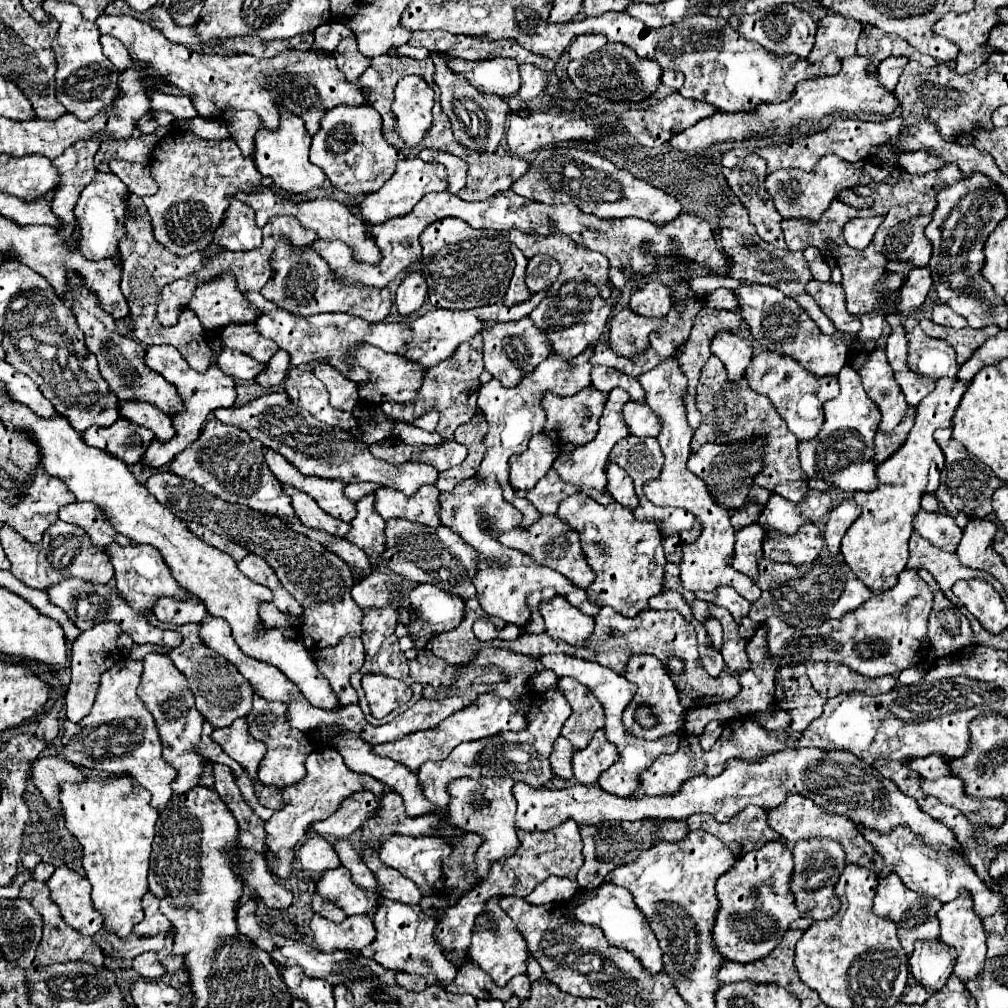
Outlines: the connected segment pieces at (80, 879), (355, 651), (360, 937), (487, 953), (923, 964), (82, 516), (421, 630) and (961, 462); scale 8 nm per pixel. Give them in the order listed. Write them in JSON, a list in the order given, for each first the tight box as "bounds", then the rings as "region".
[{"bounds":[46,866,100,936],"region":[[[58,866],[46,884],[50,888],[52,900],[60,906],[66,924],[76,928],[80,934],[94,936],[96,922],[100,922],[100,914],[92,910],[90,882],[74,870]]]},{"bounds":[314,638,364,704],"region":[[[344,638],[338,646],[316,650],[314,660],[320,674],[330,682],[340,704],[358,702],[356,690],[350,684],[350,674],[364,664],[364,646],[360,638]]]},{"bounds":[310,914,376,954],"region":[[[314,914],[310,930],[314,934],[316,948],[326,954],[336,950],[362,950],[376,936],[374,922],[364,916],[348,916],[342,924],[336,924],[320,914]]]},{"bounds":[460,896,528,986],"region":[[[492,896],[484,904],[484,914],[492,922],[490,922],[488,928],[478,926],[478,928],[472,930],[472,944],[466,948],[466,954],[460,960],[460,966],[464,966],[466,960],[478,964],[494,980],[496,986],[506,986],[512,976],[524,974],[526,972],[526,958],[528,958],[528,948],[526,948],[524,938],[520,936],[520,932],[516,932],[516,926],[512,924],[512,918],[508,918],[508,914],[500,908],[502,898],[504,896]]]},{"bounds":[910,940,956,994],"region":[[[918,940],[910,956],[910,970],[914,978],[934,994],[948,982],[954,960],[956,954],[952,954],[952,948],[944,946],[940,940]]]},{"bounds":[60,502,132,550],"region":[[[74,502],[60,508],[60,520],[82,526],[86,534],[92,538],[92,544],[100,550],[108,550],[112,542],[118,542],[122,546],[128,546],[132,542],[130,538],[116,534],[116,530],[108,526],[108,522],[102,518],[96,506],[92,506],[92,502]]]},{"bounds":[408,584,464,648],"region":[[[432,584],[416,586],[408,594],[408,600],[420,616],[408,624],[408,632],[416,636],[416,648],[422,648],[422,636],[448,632],[464,620],[464,600]]]},{"bounds":[934,430,1006,518],"region":[[[936,430],[934,440],[938,442],[938,446],[942,448],[944,456],[946,456],[946,466],[942,470],[942,480],[940,480],[940,488],[934,492],[934,496],[940,500],[940,504],[946,508],[948,514],[958,514],[964,512],[968,518],[986,518],[992,512],[990,500],[996,488],[1004,486],[1006,482],[1000,482],[1000,478],[990,470],[990,466],[986,466],[982,460],[978,460],[976,456],[972,456],[968,450],[964,450],[964,446],[960,446],[960,442],[956,442],[952,438],[952,430]]]}]

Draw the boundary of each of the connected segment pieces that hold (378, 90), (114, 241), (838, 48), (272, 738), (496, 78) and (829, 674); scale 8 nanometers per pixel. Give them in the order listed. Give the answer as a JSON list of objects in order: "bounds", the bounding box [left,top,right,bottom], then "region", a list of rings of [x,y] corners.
[{"bounds":[358,56,434,149],"region":[[[380,56],[380,58],[372,58],[370,60],[370,66],[362,72],[362,76],[358,78],[358,84],[362,86],[362,92],[366,94],[368,98],[368,104],[374,108],[374,110],[380,110],[380,115],[383,120],[382,133],[384,139],[392,146],[398,149],[404,149],[405,144],[396,134],[394,126],[396,124],[396,118],[392,112],[390,112],[390,104],[392,104],[392,94],[394,94],[394,86],[400,78],[408,76],[408,74],[418,74],[422,76],[424,80],[428,80],[432,86],[434,86],[434,62],[428,58],[428,60],[412,60],[412,58],[398,58],[398,56]]]},{"bounds":[74,172,130,260],"region":[[[98,172],[96,178],[82,190],[80,200],[74,208],[76,220],[78,220],[78,248],[88,260],[104,260],[118,254],[118,242],[126,236],[126,220],[130,214],[130,202],[128,202],[128,188],[120,182],[114,174]]]},{"bounds":[808,12,862,64],"region":[[[828,12],[818,22],[816,42],[812,52],[808,54],[808,62],[816,64],[824,60],[830,52],[834,52],[840,60],[856,54],[856,42],[862,32],[862,24],[854,18],[844,18],[842,14]]]},{"bounds":[246,694,312,788],"region":[[[254,694],[254,706],[252,706],[250,714],[246,716],[246,720],[248,720],[248,728],[254,734],[254,738],[262,740],[268,748],[266,756],[262,758],[262,762],[258,766],[258,782],[262,782],[266,786],[278,786],[278,788],[300,782],[306,774],[304,760],[312,750],[308,750],[308,736],[304,732],[292,730],[288,726],[286,706],[280,702],[264,702],[264,698]]]},{"bounds":[442,52,520,98],"region":[[[442,52],[442,58],[448,62],[448,68],[452,68],[458,74],[464,74],[464,78],[480,92],[508,98],[516,94],[520,88],[520,74],[516,60],[492,58],[474,62],[456,58],[448,52]]]},{"bounds":[806,662,896,698],"region":[[[806,662],[808,678],[818,694],[824,698],[834,698],[840,692],[852,692],[860,690],[864,694],[884,694],[896,686],[894,676],[884,678],[868,678],[854,670],[850,670],[844,664],[836,662]]]}]

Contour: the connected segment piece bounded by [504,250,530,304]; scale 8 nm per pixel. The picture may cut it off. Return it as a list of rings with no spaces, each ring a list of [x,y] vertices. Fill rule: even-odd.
[[[512,252],[514,260],[516,260],[516,268],[514,268],[514,276],[510,280],[510,286],[508,286],[508,292],[504,296],[504,302],[506,304],[514,304],[514,302],[524,302],[524,298],[530,298],[530,292],[524,284],[524,274],[526,274],[526,256],[522,252]]]

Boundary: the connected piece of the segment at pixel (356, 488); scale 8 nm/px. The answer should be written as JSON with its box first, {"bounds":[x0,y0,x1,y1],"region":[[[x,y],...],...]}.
{"bounds":[344,482,378,502],"region":[[[358,482],[358,484],[348,484],[344,488],[344,494],[352,500],[352,502],[358,502],[360,498],[364,498],[368,492],[376,492],[378,486],[372,484],[372,482]]]}

